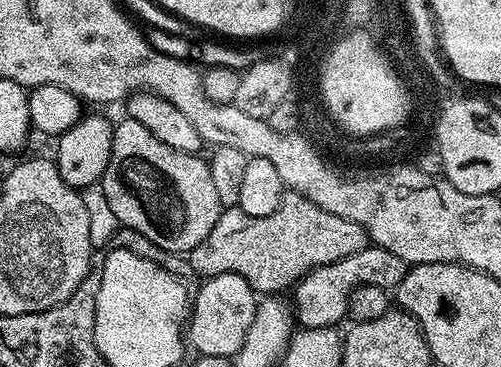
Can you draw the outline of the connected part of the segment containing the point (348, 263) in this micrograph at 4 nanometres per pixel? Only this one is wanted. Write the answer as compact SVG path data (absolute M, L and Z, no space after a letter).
M369 245L350 257L344 257L340 261L329 263L323 267L315 267L304 278L299 279L292 288L292 294L294 294L294 303L292 299L293 314L302 327L334 327L341 319L347 318L348 301L350 294L355 289L358 287L397 288L398 282L406 275L407 270L407 264L403 263L400 257L396 257L396 253L388 253L388 249Z

